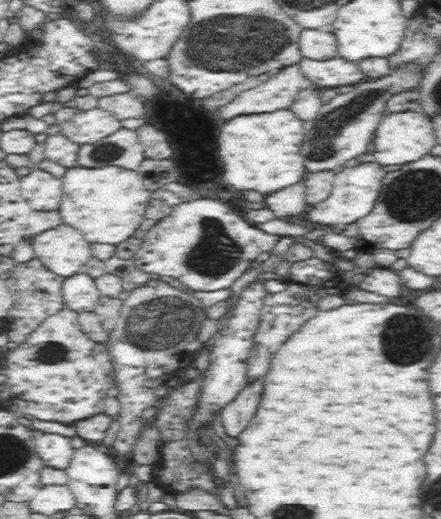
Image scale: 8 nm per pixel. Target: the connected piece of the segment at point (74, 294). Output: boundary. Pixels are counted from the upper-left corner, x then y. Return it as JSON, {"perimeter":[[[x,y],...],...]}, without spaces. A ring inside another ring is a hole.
{"perimeter":[[[83,273],[64,278],[62,290],[64,305],[77,315],[93,312],[101,297],[94,280]]]}

